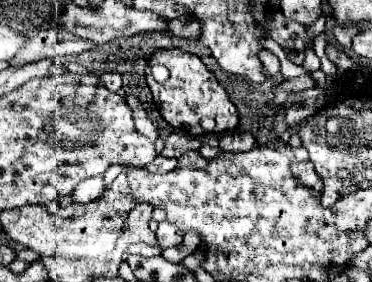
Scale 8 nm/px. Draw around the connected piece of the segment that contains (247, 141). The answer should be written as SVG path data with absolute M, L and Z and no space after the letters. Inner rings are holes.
M227 132L227 134L221 134L219 146L229 152L243 152L255 146L255 138L251 132Z

